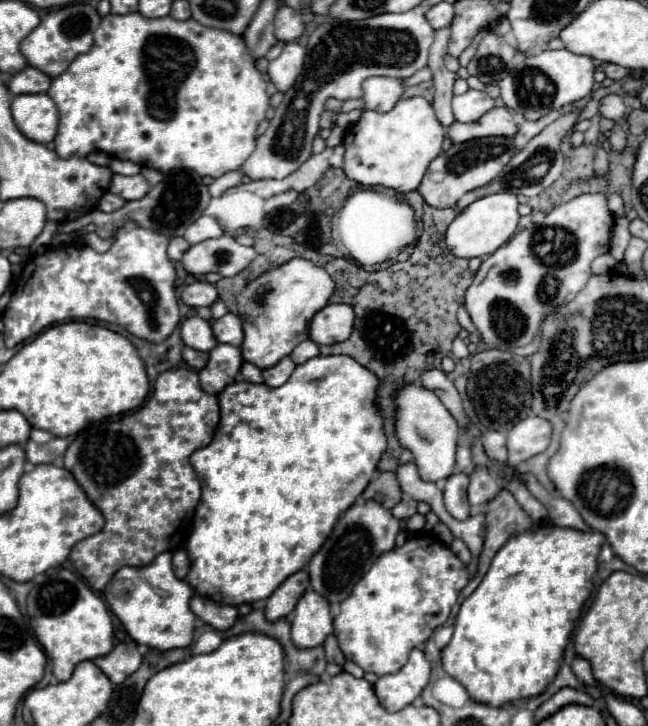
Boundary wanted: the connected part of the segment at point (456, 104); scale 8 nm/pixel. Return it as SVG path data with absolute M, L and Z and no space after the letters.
M468 89L464 95L452 97L452 111L456 121L472 123L496 107L496 101L486 91Z

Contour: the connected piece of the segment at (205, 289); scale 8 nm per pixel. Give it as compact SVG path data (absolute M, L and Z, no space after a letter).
M194 281L194 283L190 283L190 285L186 285L182 289L180 299L188 307L210 307L218 299L218 291L216 291L216 287L212 283Z

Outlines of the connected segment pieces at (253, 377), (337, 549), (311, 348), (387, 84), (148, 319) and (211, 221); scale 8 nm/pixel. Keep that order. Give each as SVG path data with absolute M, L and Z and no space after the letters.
M244 363L242 369L240 369L240 377L250 381L250 383L260 383L262 381L262 371L252 363Z
M372 499L354 503L340 515L332 535L326 539L324 547L310 559L306 567L312 589L324 595L330 603L344 601L352 593L352 587L358 583L358 579L372 567L372 563L382 553L394 547L398 529L400 521L382 503L376 503Z
M306 339L306 341L302 341L294 351L292 351L292 361L294 363L306 363L308 359L312 359L312 357L318 357L320 353L318 353L318 345L312 341L312 339Z
M370 77L364 81L364 101L366 109L374 111L390 111L398 99L404 95L404 79L392 79L392 77Z
M124 223L122 227L116 229L114 243L106 253L96 253L88 245L64 245L64 247L50 247L42 255L30 257L22 271L20 283L16 283L16 291L2 313L6 347L16 347L54 323L68 319L90 319L90 317L112 325L120 325L132 335L146 339L150 343L164 341L180 321L178 299L174 293L176 269L166 255L166 247L168 247L166 235L148 231L138 223Z
M202 215L200 219L196 219L196 223L192 223L188 227L188 231L184 233L184 239L190 243L190 245L196 245L196 243L202 243L206 239L214 239L214 237L220 237L224 231L220 229L220 225L216 223L214 217L206 217Z

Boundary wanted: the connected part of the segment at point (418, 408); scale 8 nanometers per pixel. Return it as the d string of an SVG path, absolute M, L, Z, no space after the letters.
M406 385L400 389L398 399L398 413L396 413L396 435L402 447L414 453L414 461L418 465L420 477L424 481L444 481L454 473L454 455L458 445L458 423L442 405L442 401L428 389L418 385Z

